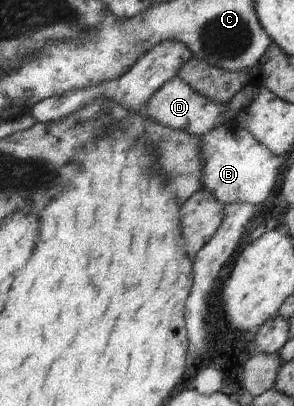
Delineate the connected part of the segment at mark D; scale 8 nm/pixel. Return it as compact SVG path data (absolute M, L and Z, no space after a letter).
M177 75L170 77L170 80L152 94L142 112L144 116L163 126L182 130L190 135L199 137L202 137L212 128L223 125L230 119L236 119L237 115L237 113L233 114L226 104L214 103L212 100L200 95L198 91L194 91Z

